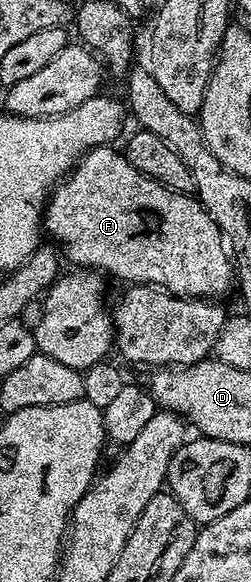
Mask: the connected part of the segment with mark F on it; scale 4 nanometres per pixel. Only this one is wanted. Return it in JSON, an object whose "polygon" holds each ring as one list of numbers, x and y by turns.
{"polygon":[[112,146,91,148,53,188,42,228,57,240,63,255,84,270,99,270,133,285,151,284,185,298,224,298,220,296,234,288,234,260,226,247,226,237,203,204,195,195,175,192,134,170,123,151]]}

